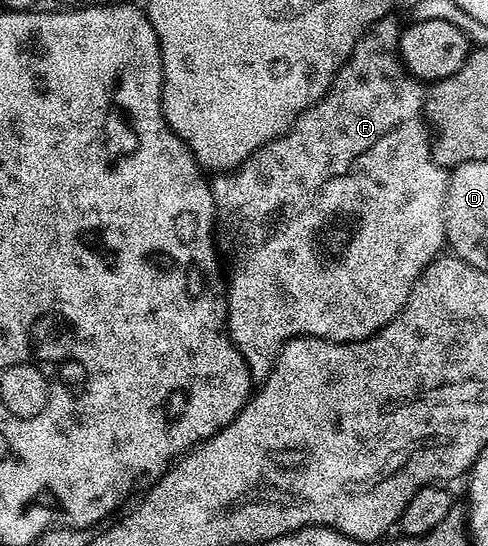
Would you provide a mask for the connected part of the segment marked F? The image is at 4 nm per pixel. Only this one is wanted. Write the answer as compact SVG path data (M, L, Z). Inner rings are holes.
M394 17L382 18L380 22L375 22L357 40L353 52L345 60L345 64L335 74L335 79L331 82L331 87L325 92L325 96L317 104L313 104L309 109L299 116L296 122L285 131L279 138L275 138L269 144L259 146L253 153L245 159L237 170L230 172L219 172L210 179L211 195L215 205L215 229L213 231L213 241L217 247L217 254L225 263L225 293L227 295L227 332L231 336L231 342L241 352L245 364L249 368L252 379L262 380L267 377L267 373L273 368L275 355L279 353L284 342L289 338L324 338L326 342L360 342L363 338L368 338L371 334L376 334L382 326L389 324L399 315L400 308L406 304L411 289L415 287L415 282L419 275L428 264L434 262L436 258L444 253L447 233L445 232L445 204L447 203L447 180L448 171L434 162L431 155L432 135L429 133L428 123L424 119L424 95L425 86L420 79L415 78L405 67L403 61L399 59L399 35L401 26L394 22Z

